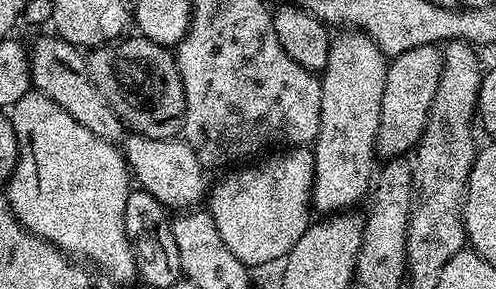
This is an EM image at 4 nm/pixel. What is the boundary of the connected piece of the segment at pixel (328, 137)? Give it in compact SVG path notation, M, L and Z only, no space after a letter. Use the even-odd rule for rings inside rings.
M352 37L356 38L331 43L328 67L320 82L322 108L314 143L310 202L315 209L332 210L328 212L347 211L347 206L363 200L364 193L366 198L378 166L377 138L388 62L367 37Z

